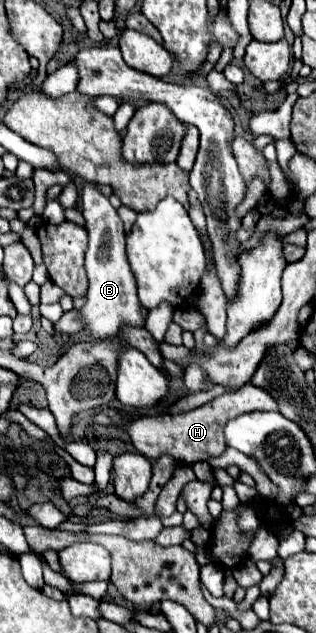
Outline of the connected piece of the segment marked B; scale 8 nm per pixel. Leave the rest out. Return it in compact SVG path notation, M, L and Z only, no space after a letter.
M85 183L81 189L81 213L85 217L85 229L89 233L89 249L85 253L85 269L89 275L89 291L85 295L87 303L81 309L85 331L95 339L115 337L121 325L143 325L139 313L139 297L135 277L131 273L127 253L125 253L125 233L123 221L119 219L115 207L109 203L97 183Z

